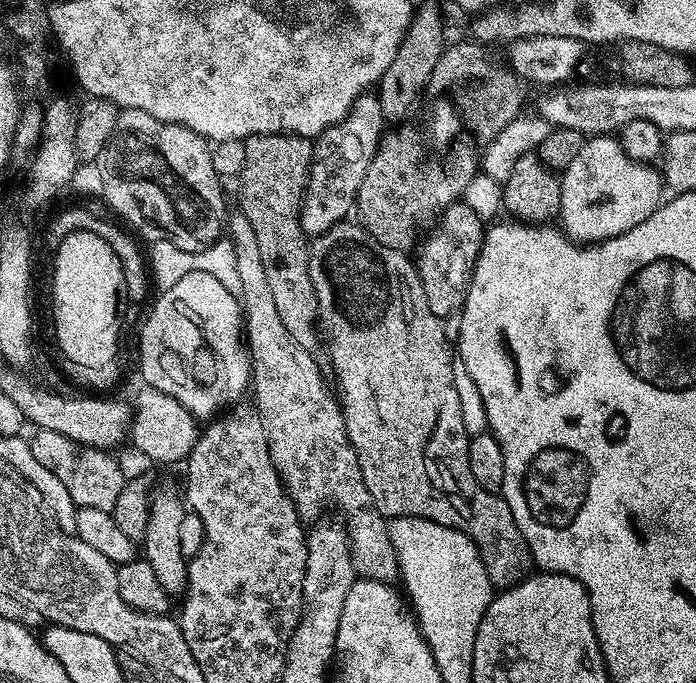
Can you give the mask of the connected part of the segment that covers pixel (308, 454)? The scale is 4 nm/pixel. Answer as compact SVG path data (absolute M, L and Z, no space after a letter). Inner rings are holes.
M233 211L226 220L226 236L234 248L237 259L238 275L242 282L242 294L238 297L242 305L242 328L246 333L246 347L252 362L251 395L256 395L254 407L260 412L262 426L266 430L270 458L274 462L280 481L288 496L294 502L301 520L315 522L321 519L327 504L337 508L348 530L348 543L352 545L352 561L356 567L357 577L365 580L382 580L392 582L400 575L400 567L396 561L394 548L390 546L388 520L374 506L374 498L370 498L370 490L366 490L366 482L362 478L362 470L358 466L358 458L352 449L350 438L346 434L346 426L342 418L340 401L333 389L324 381L320 373L320 364L313 353L302 350L294 337L282 326L278 319L278 309L274 306L274 298L270 294L270 286L266 282L266 270L262 266L262 253L258 251L258 241L246 214Z

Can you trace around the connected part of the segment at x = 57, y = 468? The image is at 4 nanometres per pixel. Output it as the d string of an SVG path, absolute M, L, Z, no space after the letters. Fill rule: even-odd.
M41 428L33 433L30 443L35 457L58 476L77 508L94 506L94 510L111 512L126 483L126 475L112 457L115 455L103 448L82 446L82 442L74 442L74 438L66 438L66 434L54 434L54 430Z

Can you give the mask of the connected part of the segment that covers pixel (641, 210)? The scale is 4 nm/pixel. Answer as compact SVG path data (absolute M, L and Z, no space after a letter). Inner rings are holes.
M615 135L585 139L574 162L560 176L562 202L558 220L564 235L581 245L595 244L646 222L662 203L662 176L654 169L652 164L630 158Z

